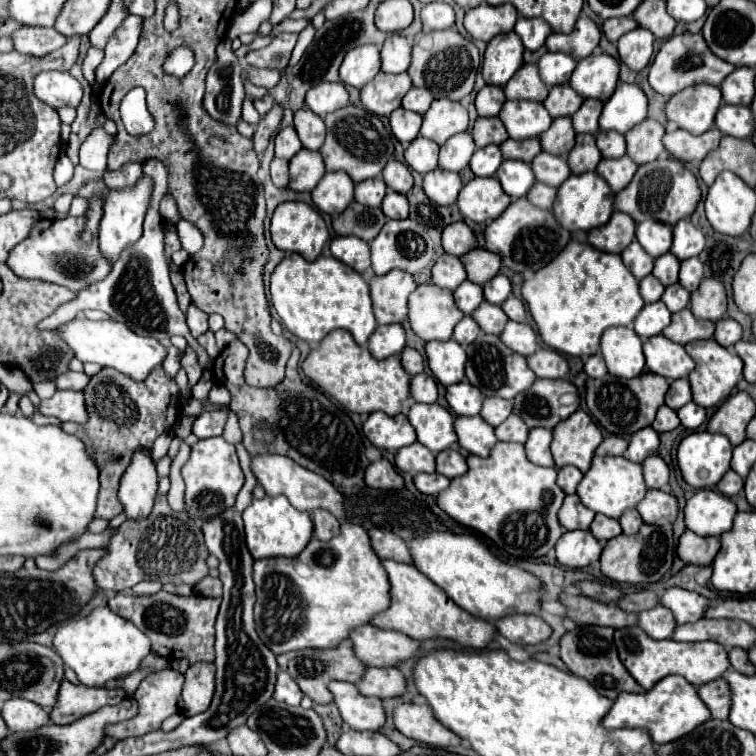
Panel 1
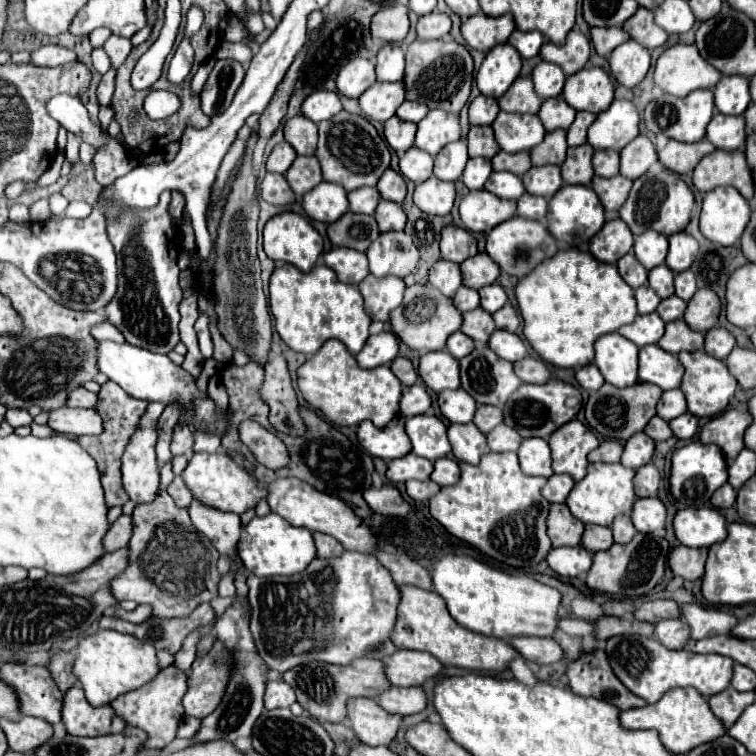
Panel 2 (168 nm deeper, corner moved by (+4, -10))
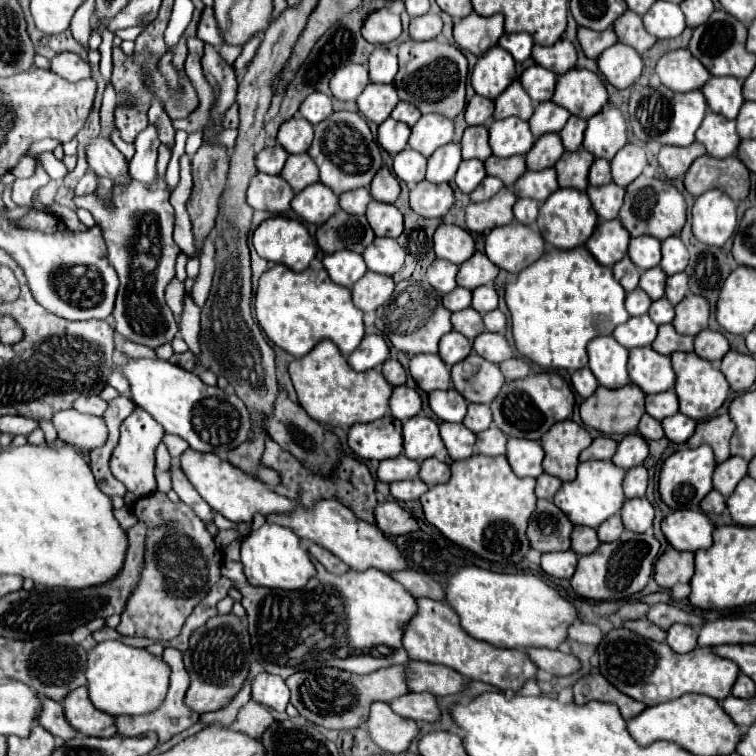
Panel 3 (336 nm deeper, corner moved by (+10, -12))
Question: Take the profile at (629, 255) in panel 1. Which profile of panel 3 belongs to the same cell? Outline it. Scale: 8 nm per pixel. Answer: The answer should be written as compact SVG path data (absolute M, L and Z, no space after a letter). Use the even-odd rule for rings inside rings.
M625 256L625 258L621 258L621 260L613 266L613 276L615 276L615 280L625 288L625 292L631 292L631 290L637 288L641 272L639 272L639 268L631 262L631 258Z

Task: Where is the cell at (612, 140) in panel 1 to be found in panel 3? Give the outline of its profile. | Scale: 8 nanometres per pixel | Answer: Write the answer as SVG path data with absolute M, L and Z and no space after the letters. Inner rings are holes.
M595 158L595 162L591 164L591 170L589 170L589 184L601 186L601 184L609 184L609 182L611 182L609 162L605 158Z

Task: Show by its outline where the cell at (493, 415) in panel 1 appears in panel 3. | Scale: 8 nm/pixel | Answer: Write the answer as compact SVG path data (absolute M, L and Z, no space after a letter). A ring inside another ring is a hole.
M469 404L467 416L465 416L463 424L465 424L471 432L475 432L475 434L487 430L487 428L493 424L489 406L485 406L485 404Z

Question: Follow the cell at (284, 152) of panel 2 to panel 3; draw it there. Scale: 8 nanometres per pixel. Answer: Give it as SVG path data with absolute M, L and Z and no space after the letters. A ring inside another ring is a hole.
M277 144L273 148L263 148L259 154L257 154L257 170L259 172L265 172L265 174L279 174L285 166L285 160L287 160L287 152Z

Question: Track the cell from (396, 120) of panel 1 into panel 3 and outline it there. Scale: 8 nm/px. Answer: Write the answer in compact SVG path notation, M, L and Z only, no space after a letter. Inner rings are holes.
M387 118L381 126L379 126L379 134L377 134L377 140L379 144L391 154L399 154L405 146L407 146L407 140L409 140L409 134L411 134L411 128L407 124L401 124L393 118Z

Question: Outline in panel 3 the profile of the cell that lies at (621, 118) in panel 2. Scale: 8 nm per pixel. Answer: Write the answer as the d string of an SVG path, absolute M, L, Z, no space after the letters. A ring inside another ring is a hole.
M605 106L587 120L583 148L595 158L611 160L627 144L627 122L619 108Z

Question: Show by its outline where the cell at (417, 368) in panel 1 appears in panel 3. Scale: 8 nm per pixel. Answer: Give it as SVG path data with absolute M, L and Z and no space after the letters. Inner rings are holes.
M389 358L389 360L383 364L383 376L385 376L385 380L387 380L391 386L401 386L401 384L405 384L405 380L407 380L405 368L399 364L399 360L393 360L393 358Z

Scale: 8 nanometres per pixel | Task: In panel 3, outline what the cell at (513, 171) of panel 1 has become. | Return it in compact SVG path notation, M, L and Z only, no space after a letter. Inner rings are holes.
M485 176L485 180L473 190L471 200L473 202L481 202L481 200L489 200L491 196L495 196L505 184L501 184L501 180L497 180L495 176Z

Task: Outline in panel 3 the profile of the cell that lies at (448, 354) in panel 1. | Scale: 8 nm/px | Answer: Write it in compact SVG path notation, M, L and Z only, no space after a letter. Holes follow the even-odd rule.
M415 354L409 362L409 372L425 392L447 390L451 386L451 370L437 354Z

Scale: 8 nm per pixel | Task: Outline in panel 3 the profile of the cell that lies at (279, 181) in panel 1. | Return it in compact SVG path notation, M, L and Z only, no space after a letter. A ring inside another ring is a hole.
M257 172L251 178L249 190L247 190L247 202L255 210L267 210L273 214L287 212L291 208L289 204L293 196L295 192L289 188L289 184L281 176L271 176L263 172Z

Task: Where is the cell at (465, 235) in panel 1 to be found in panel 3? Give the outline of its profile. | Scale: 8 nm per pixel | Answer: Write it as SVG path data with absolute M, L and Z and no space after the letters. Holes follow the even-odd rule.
M439 224L439 228L435 230L435 236L433 236L433 244L435 244L437 258L449 260L457 266L463 264L465 260L469 260L475 252L471 234L455 224Z

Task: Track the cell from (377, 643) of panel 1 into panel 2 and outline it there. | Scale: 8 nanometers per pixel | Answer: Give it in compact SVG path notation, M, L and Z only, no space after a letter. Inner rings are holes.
M397 650L393 656L385 658L387 678L393 686L421 686L429 678L441 674L443 664L433 658L429 652L411 652L411 650Z

